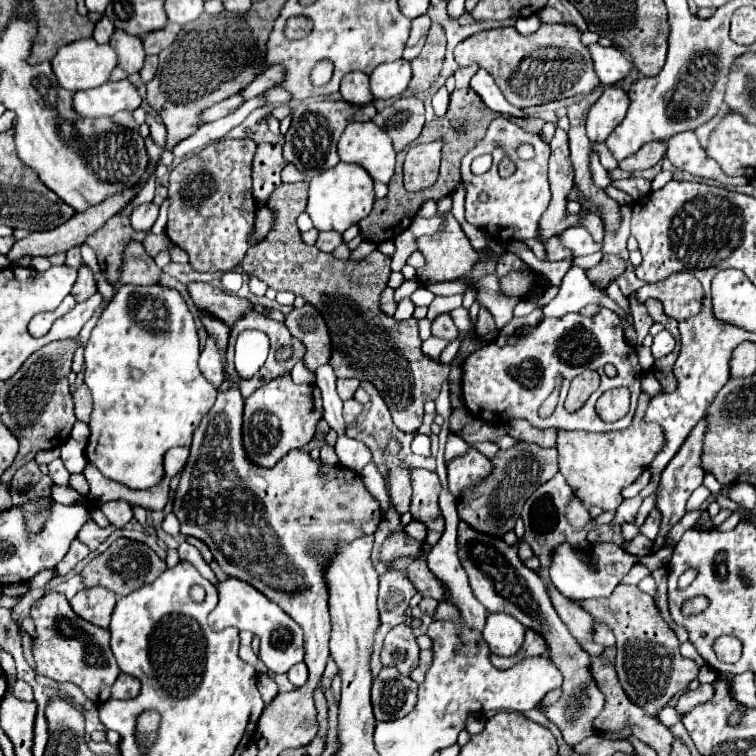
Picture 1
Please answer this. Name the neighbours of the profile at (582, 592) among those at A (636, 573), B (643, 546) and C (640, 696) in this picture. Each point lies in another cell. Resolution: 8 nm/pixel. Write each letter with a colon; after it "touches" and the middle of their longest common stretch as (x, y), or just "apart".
A: touches (628, 571)
B: touches (628, 552)
C: touches (600, 597)

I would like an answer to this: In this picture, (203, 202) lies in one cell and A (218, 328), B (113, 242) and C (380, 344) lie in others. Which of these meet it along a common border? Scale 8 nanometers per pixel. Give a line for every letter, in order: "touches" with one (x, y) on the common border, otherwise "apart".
A: apart
B: apart
C: touches (243, 257)

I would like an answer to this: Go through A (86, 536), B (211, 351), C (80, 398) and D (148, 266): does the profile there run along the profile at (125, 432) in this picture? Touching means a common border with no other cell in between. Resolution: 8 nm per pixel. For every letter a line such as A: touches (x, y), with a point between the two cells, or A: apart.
A: apart
B: touches (202, 372)
C: touches (92, 401)
D: touches (137, 285)

